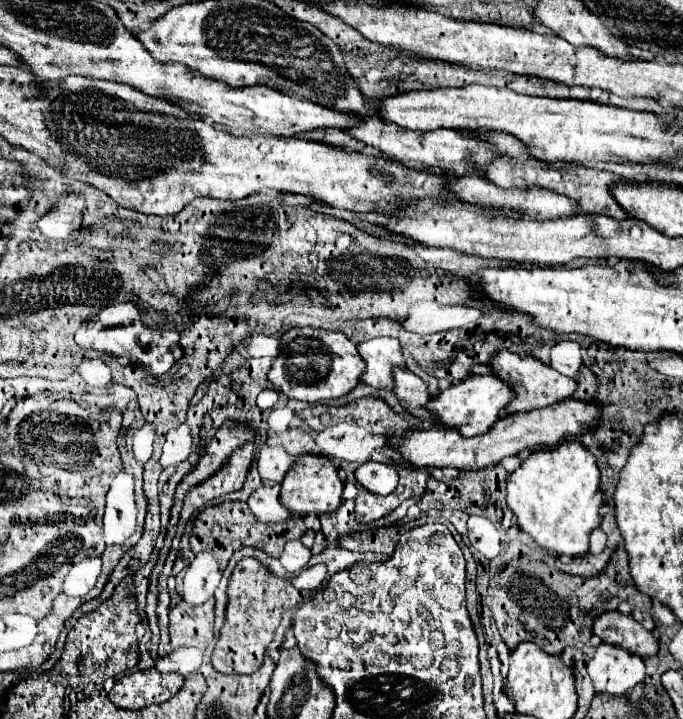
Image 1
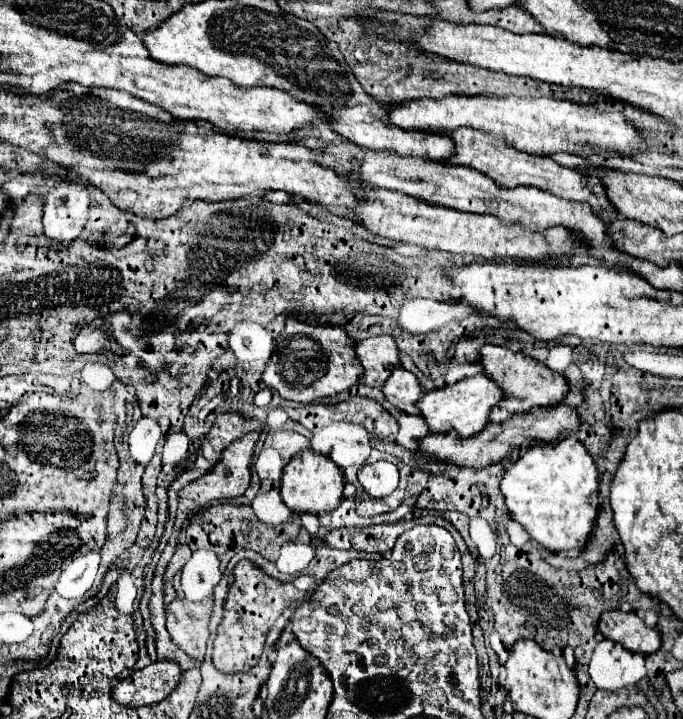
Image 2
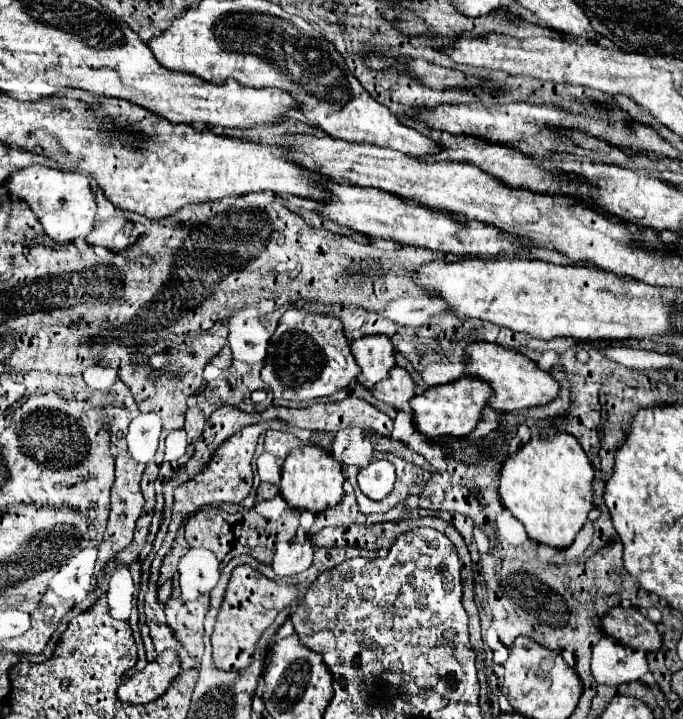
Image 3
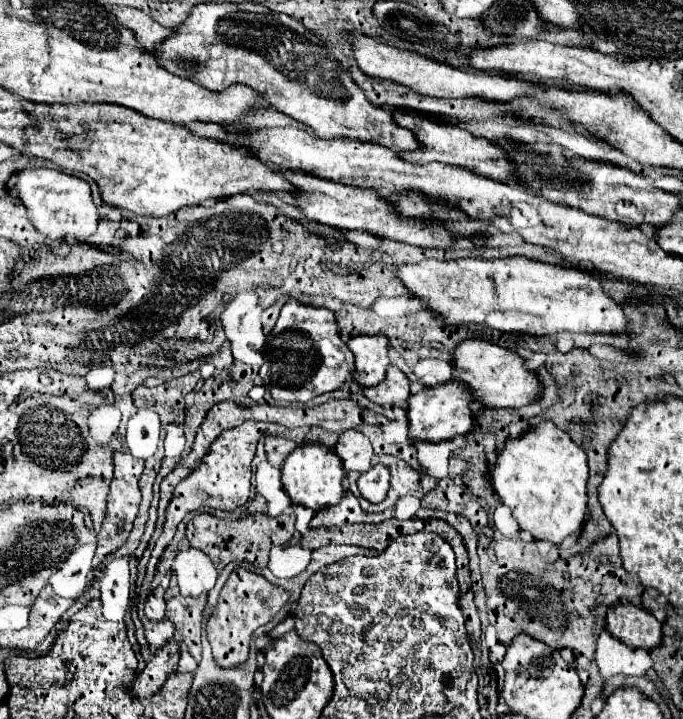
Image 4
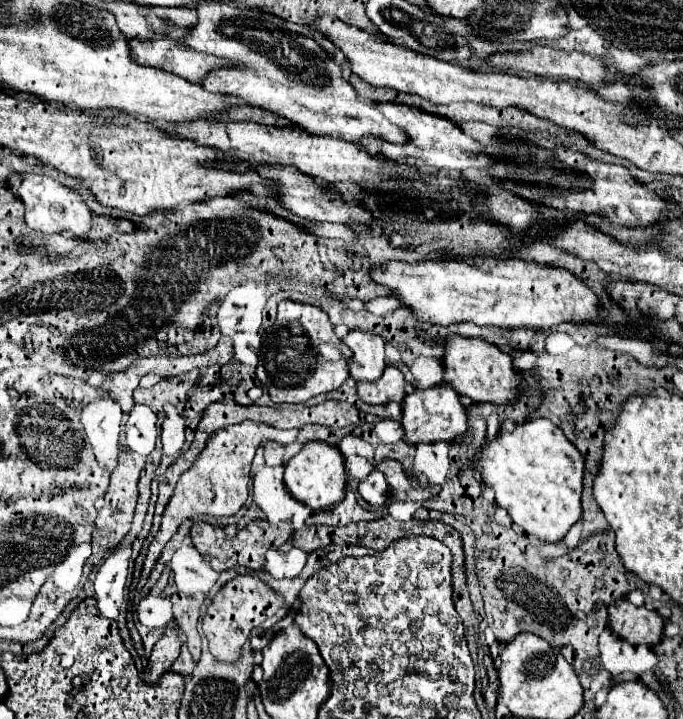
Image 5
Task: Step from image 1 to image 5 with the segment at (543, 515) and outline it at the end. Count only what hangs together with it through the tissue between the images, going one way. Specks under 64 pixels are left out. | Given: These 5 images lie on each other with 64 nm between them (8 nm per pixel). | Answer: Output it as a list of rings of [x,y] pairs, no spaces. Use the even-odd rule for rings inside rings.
[[[530,418],[524,424],[516,424],[514,432],[504,428],[492,440],[486,440],[478,452],[478,458],[472,462],[472,468],[480,472],[482,484],[492,488],[496,494],[496,504],[502,506],[514,524],[524,528],[526,534],[532,534],[544,542],[558,542],[566,532],[580,520],[582,506],[582,478],[584,478],[584,460],[564,432],[546,418]]]

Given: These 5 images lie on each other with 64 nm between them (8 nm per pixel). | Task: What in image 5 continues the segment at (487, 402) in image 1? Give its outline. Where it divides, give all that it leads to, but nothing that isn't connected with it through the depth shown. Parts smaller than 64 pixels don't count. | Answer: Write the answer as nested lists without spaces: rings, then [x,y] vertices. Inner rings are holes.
[[[440,384],[428,390],[414,390],[404,398],[402,404],[402,428],[406,444],[434,444],[434,442],[452,442],[456,436],[464,434],[468,428],[466,410],[460,404],[460,396],[448,388],[448,384]]]

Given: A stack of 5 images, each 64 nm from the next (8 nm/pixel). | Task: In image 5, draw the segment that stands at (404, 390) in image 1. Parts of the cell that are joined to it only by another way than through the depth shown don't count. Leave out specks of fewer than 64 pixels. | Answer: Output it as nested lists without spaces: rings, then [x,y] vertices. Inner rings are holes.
[[[386,366],[384,374],[376,382],[356,382],[356,392],[360,400],[368,404],[402,402],[404,398],[404,376],[396,366]]]

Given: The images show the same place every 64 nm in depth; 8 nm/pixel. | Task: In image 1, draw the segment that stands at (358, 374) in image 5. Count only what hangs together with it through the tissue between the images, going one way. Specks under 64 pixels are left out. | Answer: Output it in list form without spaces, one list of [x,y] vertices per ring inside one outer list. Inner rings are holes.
[[[372,338],[358,344],[358,352],[366,362],[362,382],[374,388],[392,388],[392,368],[406,368],[396,338]]]

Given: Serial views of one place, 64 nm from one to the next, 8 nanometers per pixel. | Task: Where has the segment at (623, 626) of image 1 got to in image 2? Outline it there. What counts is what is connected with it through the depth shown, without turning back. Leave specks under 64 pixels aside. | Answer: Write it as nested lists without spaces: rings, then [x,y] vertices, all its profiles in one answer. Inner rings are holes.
[[[608,610],[600,616],[598,630],[604,638],[616,640],[624,648],[632,652],[640,652],[644,656],[654,654],[660,648],[660,634],[656,628],[648,628],[636,612],[620,612]]]

